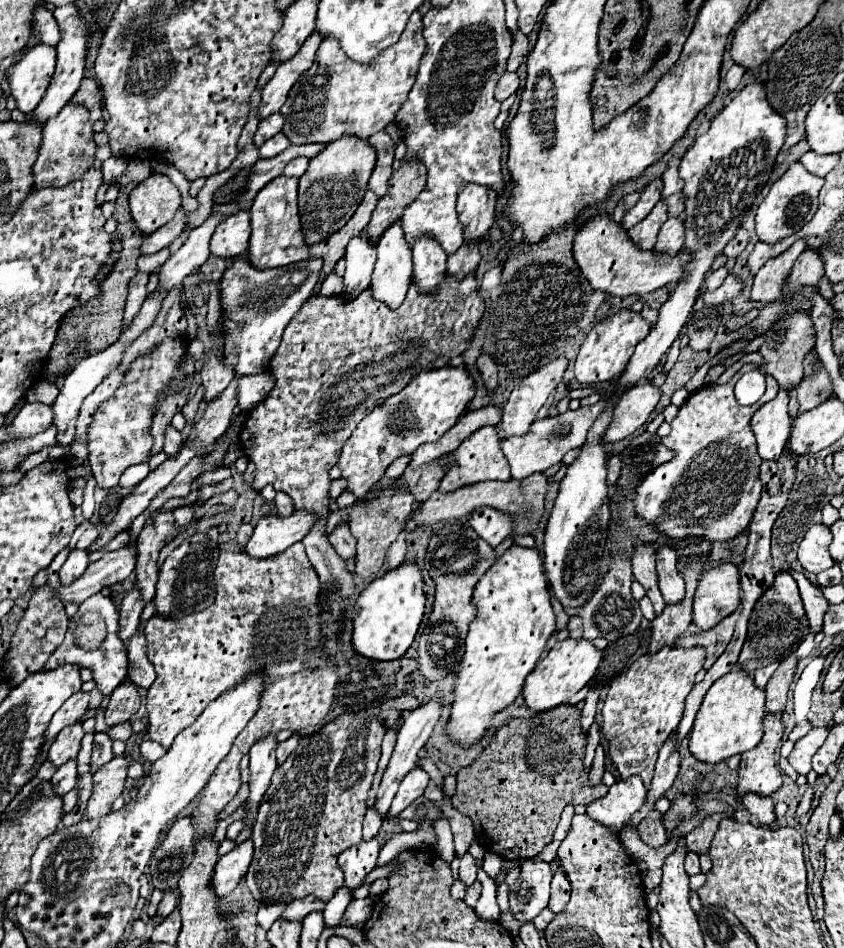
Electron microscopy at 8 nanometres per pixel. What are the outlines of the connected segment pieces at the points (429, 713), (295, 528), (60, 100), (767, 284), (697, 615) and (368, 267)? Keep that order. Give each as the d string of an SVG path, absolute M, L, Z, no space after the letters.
M435 697L435 699L431 699L429 703L425 703L425 705L417 707L417 709L413 709L413 711L409 711L409 715L405 717L405 721L403 721L399 733L397 733L395 751L393 751L393 755L391 755L389 767L385 769L385 775L383 775L383 779L381 779L381 787L379 787L379 793L377 793L377 811L379 811L383 817L385 817L387 811L389 811L389 801L395 797L395 791L397 791L401 779L415 767L415 763L417 763L417 759L419 759L419 751L421 751L421 747L425 745L425 741L431 737L433 727L435 727L435 723L437 723L441 711L443 711L443 703L441 703L439 697Z
M295 511L289 517L267 515L263 517L247 541L245 553L255 559L269 559L301 541L313 525L313 515L307 511Z
M65 5L65 7L57 7L53 11L53 17L57 19L59 31L61 31L61 39L57 43L57 67L55 67L55 75L51 79L51 85L45 93L45 97L41 99L41 103L37 105L37 109L33 111L33 119L39 123L45 123L49 117L55 117L61 107L65 103L69 103L69 99L75 95L81 79L83 79L83 71L85 71L85 57L87 57L87 43L89 43L89 25L85 23L83 15L79 13L77 5Z
M797 239L787 251L769 259L755 275L751 299L765 303L785 297L785 291L781 291L781 287L785 287L785 279L789 279L789 271L793 269L793 263L803 253L803 249L805 239Z
M721 563L703 573L693 597L693 623L711 629L737 609L741 601L739 571L733 563Z
M363 231L363 235L355 235L355 239L349 241L345 251L347 271L343 275L345 287L343 293L349 297L357 297L361 291L365 291L371 283L371 273L375 267L375 243L371 243L369 235Z

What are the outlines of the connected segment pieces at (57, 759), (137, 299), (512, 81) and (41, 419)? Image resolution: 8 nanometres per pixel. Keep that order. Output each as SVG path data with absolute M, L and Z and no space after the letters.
M81 721L73 723L73 727L65 727L59 731L59 735L55 737L55 741L49 747L49 759L55 767L63 765L69 759L75 759L79 753L79 745L83 739L85 731L81 727Z
M139 271L139 275L133 277L133 279L129 281L129 299L127 299L127 307L125 307L125 321L123 321L125 327L127 327L127 323L131 323L131 319L137 315L137 311L139 311L143 299L147 297L147 291L145 291L147 279L149 279L149 275Z
M503 73L497 87L495 87L495 99L505 101L511 93L515 93L519 87L519 77L517 73Z
M25 403L19 413L7 425L7 435L3 441L17 441L25 437L33 437L45 431L53 421L53 411L43 403Z

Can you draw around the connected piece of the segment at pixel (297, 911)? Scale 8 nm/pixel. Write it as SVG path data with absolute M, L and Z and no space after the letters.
M305 897L305 899L295 899L295 901L291 901L291 903L283 909L281 917L283 917L283 919L289 919L289 921L303 921L305 915L309 915L309 913L313 913L313 911L323 911L323 909L325 909L325 903L323 903L323 901L313 899L313 897Z

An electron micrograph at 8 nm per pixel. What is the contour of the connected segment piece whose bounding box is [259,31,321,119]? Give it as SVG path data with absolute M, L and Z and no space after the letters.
M313 31L309 35L309 39L305 39L305 43L297 51L297 55L293 55L293 59L285 61L277 67L275 75L263 87L263 93L261 93L263 95L261 105L259 105L259 117L261 119L265 119L271 113L277 113L281 109L293 83L301 77L303 71L307 71L313 65L313 57L315 57L319 43L321 43L321 35L317 35L317 31Z

